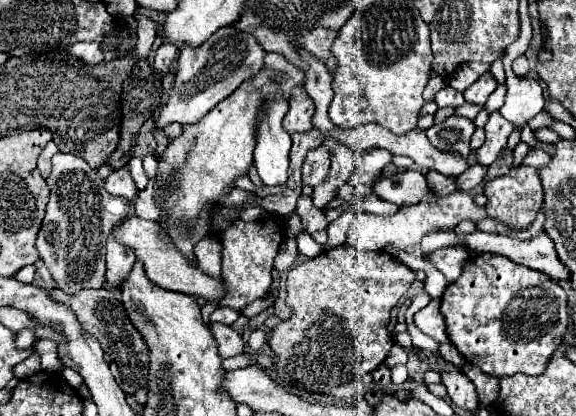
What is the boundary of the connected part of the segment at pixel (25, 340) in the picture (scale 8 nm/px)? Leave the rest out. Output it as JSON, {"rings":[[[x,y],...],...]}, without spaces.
{"rings":[[[23,329],[18,333],[16,339],[16,347],[18,349],[31,348],[35,342],[33,331],[30,329]]]}

